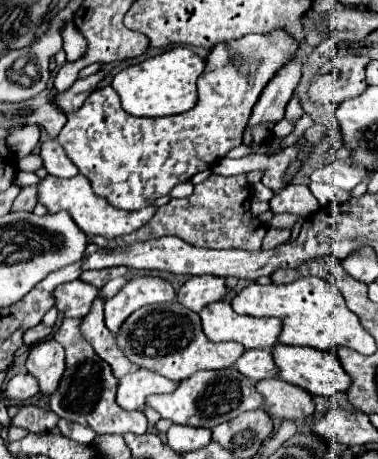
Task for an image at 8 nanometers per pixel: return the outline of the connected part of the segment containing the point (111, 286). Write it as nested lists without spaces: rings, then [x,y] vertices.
[[[118,278],[118,280],[112,280],[112,282],[108,282],[102,290],[100,290],[100,296],[102,296],[102,300],[106,302],[106,300],[110,300],[112,296],[116,296],[116,292],[122,288],[126,284],[126,278]]]

